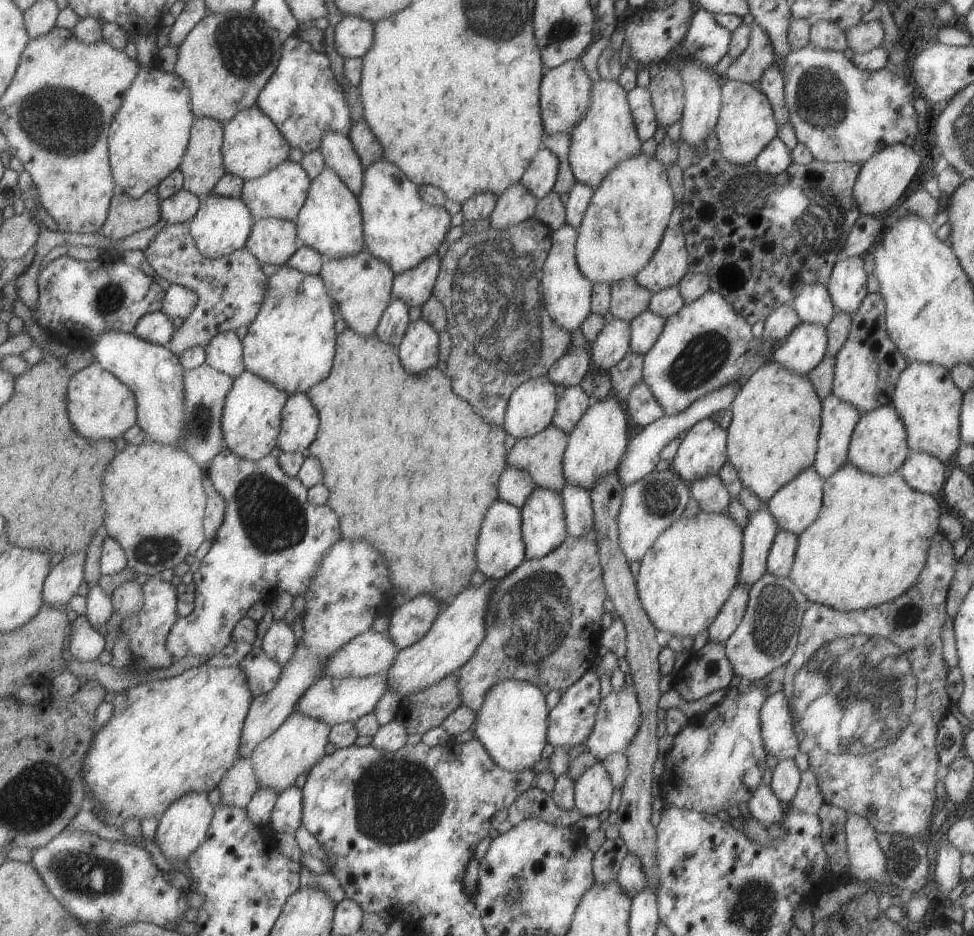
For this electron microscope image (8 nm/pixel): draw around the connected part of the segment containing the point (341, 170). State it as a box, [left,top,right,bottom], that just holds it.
[318,132,364,198]

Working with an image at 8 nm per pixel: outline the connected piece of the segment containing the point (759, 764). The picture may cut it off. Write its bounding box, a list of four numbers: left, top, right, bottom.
[659,681,767,815]

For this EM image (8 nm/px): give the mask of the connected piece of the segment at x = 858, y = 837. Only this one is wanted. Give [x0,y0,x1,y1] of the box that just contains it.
[844,811,892,886]

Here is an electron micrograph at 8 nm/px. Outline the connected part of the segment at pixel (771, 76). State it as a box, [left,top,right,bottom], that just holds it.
[760,64,788,127]

